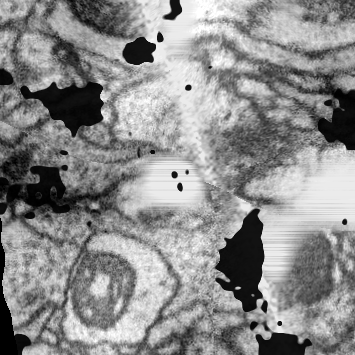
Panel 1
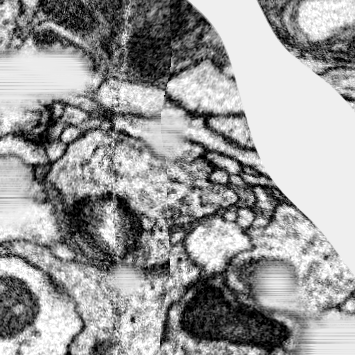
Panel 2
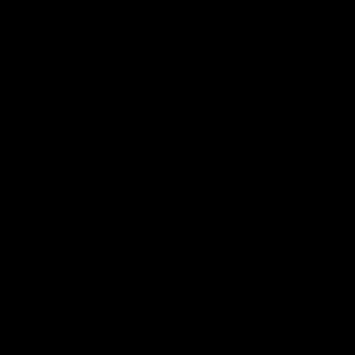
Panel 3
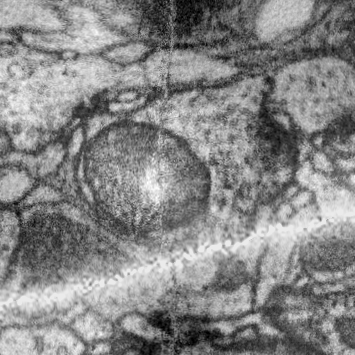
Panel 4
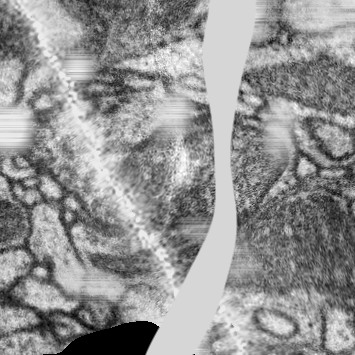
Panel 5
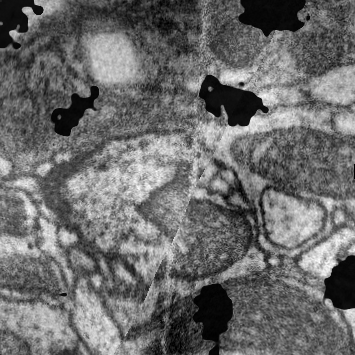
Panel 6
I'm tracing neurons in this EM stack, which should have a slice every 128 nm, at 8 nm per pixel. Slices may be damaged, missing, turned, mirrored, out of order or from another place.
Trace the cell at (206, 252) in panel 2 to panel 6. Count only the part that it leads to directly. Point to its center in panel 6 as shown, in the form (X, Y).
(98, 332)

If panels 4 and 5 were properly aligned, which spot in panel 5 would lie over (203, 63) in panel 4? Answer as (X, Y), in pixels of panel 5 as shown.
(118, 60)

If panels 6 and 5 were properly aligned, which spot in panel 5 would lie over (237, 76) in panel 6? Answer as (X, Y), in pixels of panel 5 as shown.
(189, 37)

